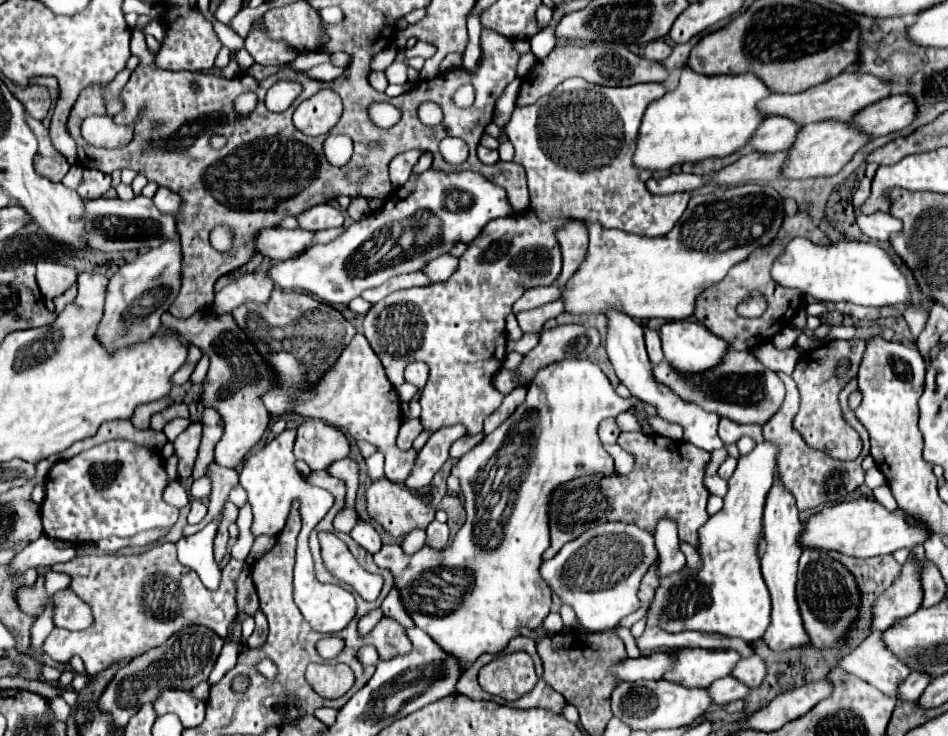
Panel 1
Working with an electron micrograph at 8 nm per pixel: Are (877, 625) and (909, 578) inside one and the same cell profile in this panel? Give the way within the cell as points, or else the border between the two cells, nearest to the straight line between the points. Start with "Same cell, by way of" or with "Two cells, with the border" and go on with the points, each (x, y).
Same cell, by way of (905, 606)

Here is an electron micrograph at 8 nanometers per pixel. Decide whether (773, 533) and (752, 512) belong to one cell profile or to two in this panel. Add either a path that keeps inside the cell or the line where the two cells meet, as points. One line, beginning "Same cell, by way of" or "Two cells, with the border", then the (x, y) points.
Two cells, with the border (762, 543), (764, 505), (774, 482), (775, 470), (777, 470)

